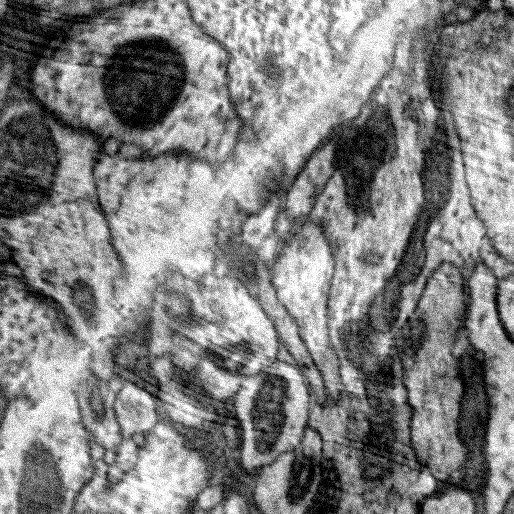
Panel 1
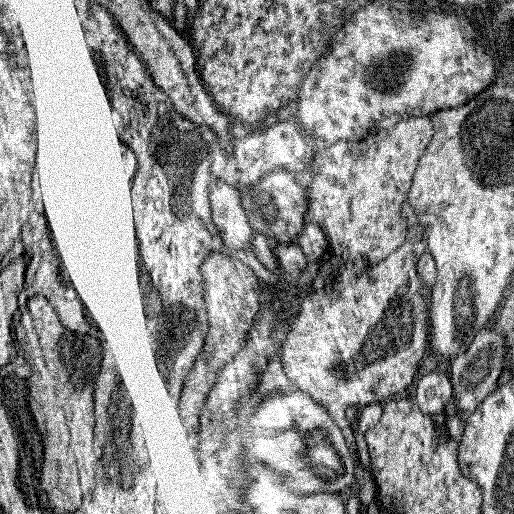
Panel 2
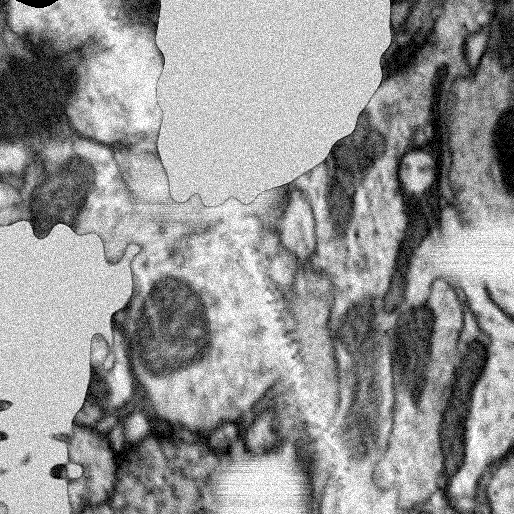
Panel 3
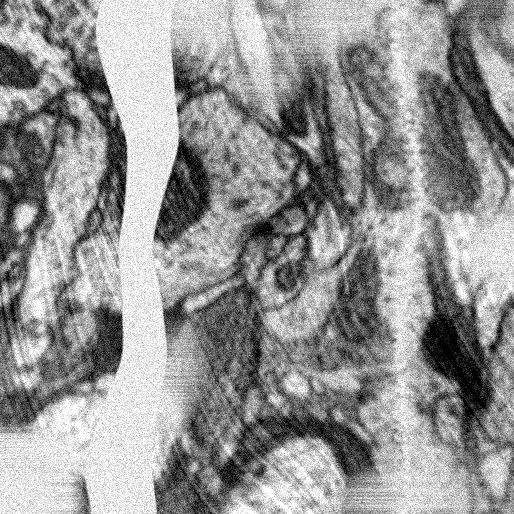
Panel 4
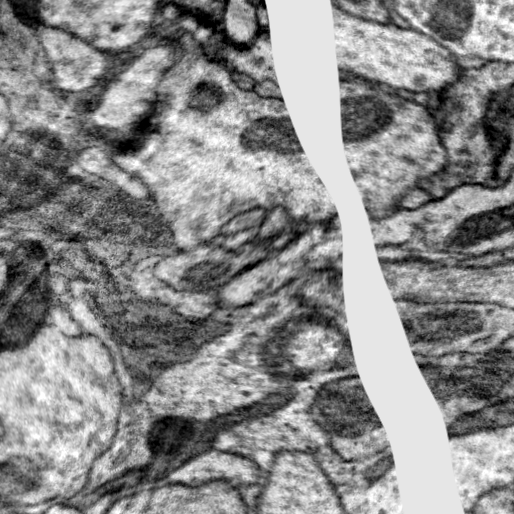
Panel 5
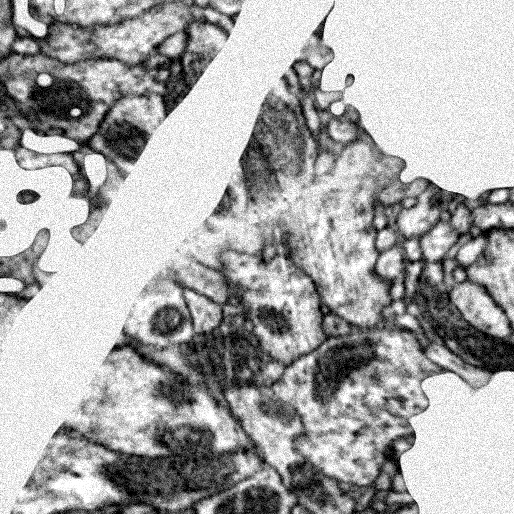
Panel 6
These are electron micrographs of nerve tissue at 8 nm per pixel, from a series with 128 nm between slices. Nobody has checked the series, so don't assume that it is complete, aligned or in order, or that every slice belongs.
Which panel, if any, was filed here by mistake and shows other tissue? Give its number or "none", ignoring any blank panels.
6

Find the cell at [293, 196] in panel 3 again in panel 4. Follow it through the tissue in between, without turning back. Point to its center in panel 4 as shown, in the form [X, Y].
[331, 242]

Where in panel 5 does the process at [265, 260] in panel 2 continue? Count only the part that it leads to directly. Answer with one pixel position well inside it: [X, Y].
[274, 222]

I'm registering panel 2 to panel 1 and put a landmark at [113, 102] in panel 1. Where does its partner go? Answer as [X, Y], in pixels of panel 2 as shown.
[416, 84]

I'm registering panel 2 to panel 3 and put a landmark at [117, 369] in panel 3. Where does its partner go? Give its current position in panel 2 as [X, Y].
[441, 334]

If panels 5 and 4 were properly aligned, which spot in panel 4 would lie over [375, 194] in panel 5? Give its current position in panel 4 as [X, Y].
[262, 154]

